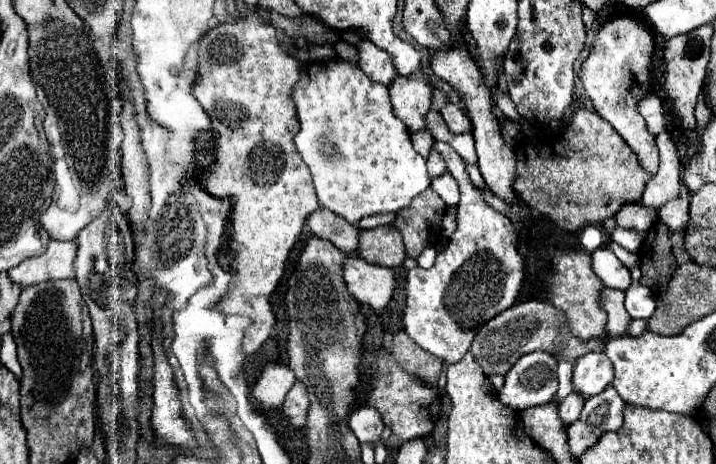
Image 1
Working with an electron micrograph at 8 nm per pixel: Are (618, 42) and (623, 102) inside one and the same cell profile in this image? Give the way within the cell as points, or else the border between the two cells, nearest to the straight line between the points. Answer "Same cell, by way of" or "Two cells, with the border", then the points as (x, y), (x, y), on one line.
Same cell, by way of (619, 72)

